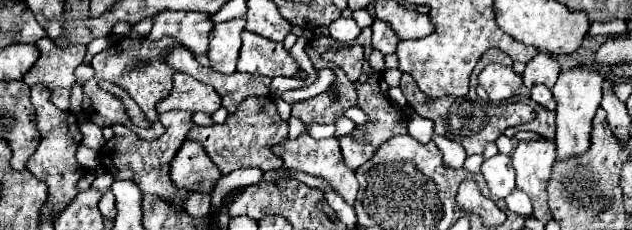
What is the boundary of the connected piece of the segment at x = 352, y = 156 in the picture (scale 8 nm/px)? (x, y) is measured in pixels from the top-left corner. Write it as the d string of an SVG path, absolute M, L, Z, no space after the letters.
M373 71L373 75L369 77L367 83L363 83L361 87L357 87L359 93L359 107L367 113L369 123L362 128L356 127L352 134L339 139L341 145L341 153L345 159L345 165L349 169L357 169L361 167L365 161L369 161L373 157L375 150L393 135L405 135L407 133L407 115L403 109L399 109L399 105L389 97L389 87L383 81L379 71Z

